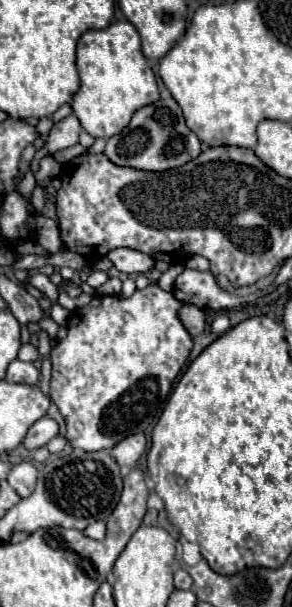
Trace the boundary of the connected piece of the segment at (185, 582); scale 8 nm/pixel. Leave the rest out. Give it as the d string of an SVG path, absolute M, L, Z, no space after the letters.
M178 569L174 573L174 587L176 589L190 589L192 587L192 577L184 569Z

